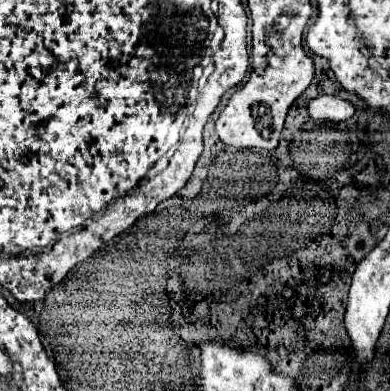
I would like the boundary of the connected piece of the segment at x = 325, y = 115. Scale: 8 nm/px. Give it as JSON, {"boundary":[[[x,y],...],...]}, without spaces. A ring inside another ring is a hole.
{"boundary":[[[334,94],[318,96],[318,98],[310,100],[308,112],[318,122],[340,122],[340,120],[352,118],[354,104],[340,96],[334,96]]]}

